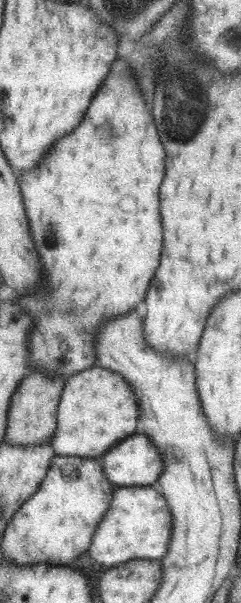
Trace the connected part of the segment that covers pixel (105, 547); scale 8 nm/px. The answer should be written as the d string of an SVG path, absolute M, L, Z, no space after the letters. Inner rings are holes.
M156 486L114 487L103 517L90 545L90 557L96 563L112 567L131 559L160 560L167 552L172 518L166 500Z

